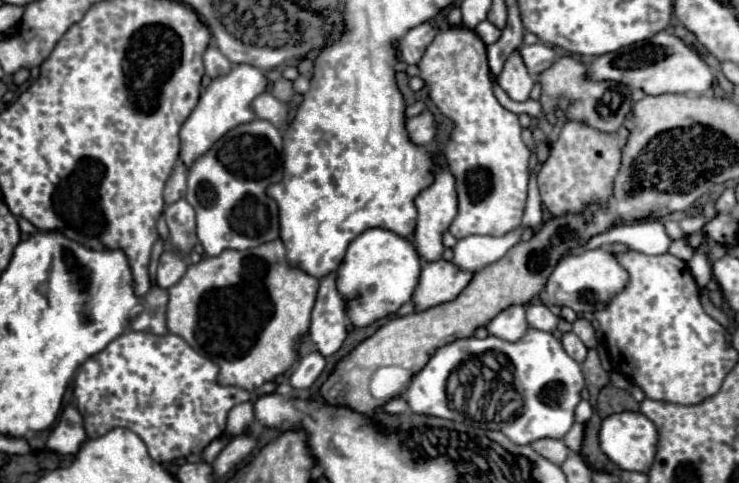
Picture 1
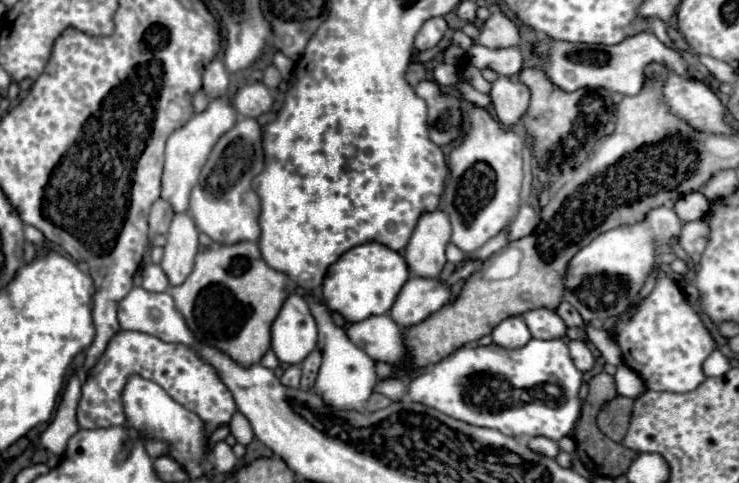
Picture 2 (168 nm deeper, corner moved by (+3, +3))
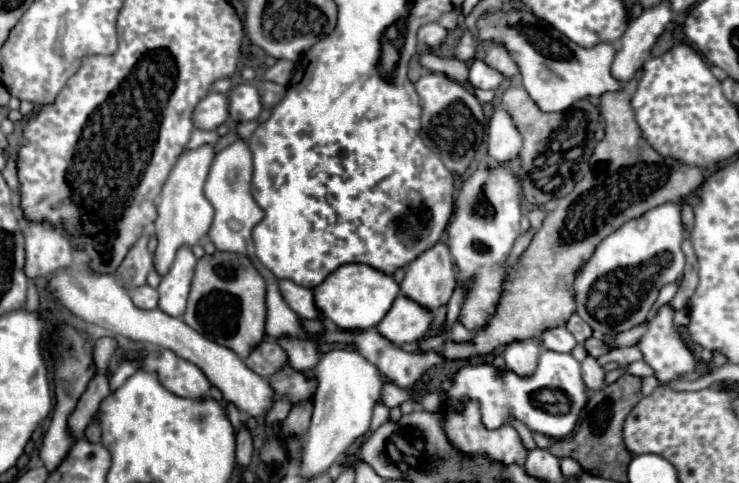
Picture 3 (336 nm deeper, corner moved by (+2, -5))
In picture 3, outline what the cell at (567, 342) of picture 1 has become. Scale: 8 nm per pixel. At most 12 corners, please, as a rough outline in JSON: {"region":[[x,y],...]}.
{"region":[[596,358],[582,360],[582,378],[590,390],[604,386],[604,370]]}

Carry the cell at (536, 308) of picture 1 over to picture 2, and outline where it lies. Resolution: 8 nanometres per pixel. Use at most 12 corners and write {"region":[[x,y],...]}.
{"region":[[557,312],[523,314],[533,338],[555,340],[567,332]]}

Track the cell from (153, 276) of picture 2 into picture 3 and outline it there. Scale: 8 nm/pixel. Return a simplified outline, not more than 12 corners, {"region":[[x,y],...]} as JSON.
{"region":[[144,284],[132,290],[138,308],[158,306],[158,290]]}

